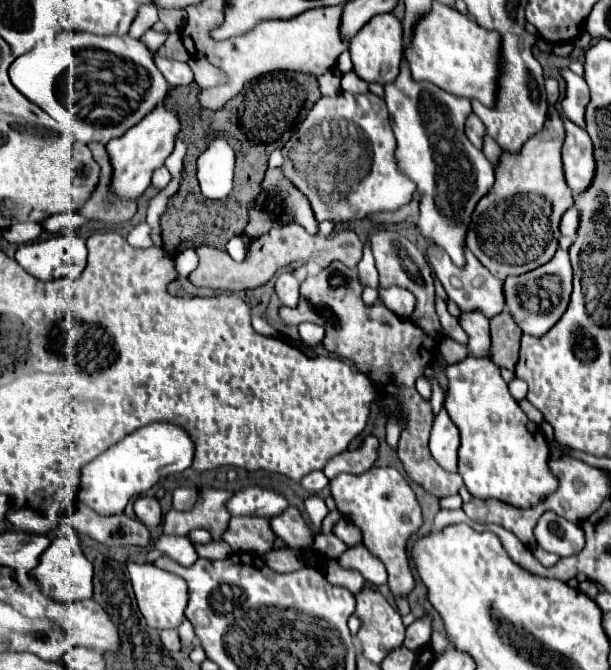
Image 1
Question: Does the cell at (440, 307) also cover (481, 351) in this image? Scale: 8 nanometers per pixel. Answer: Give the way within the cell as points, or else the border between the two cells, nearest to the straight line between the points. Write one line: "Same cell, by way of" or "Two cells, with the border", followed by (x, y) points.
Two cells, with the border (459, 320), (461, 327), (469, 336), (468, 346)

